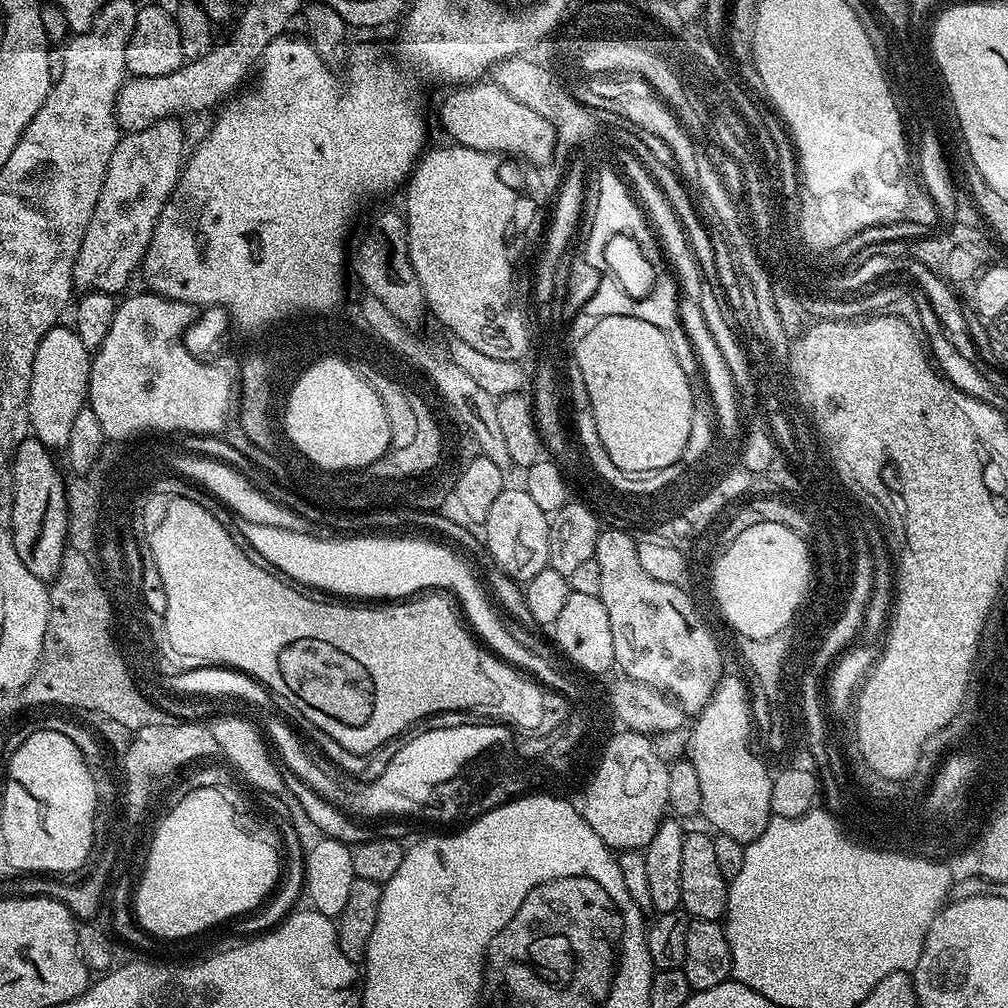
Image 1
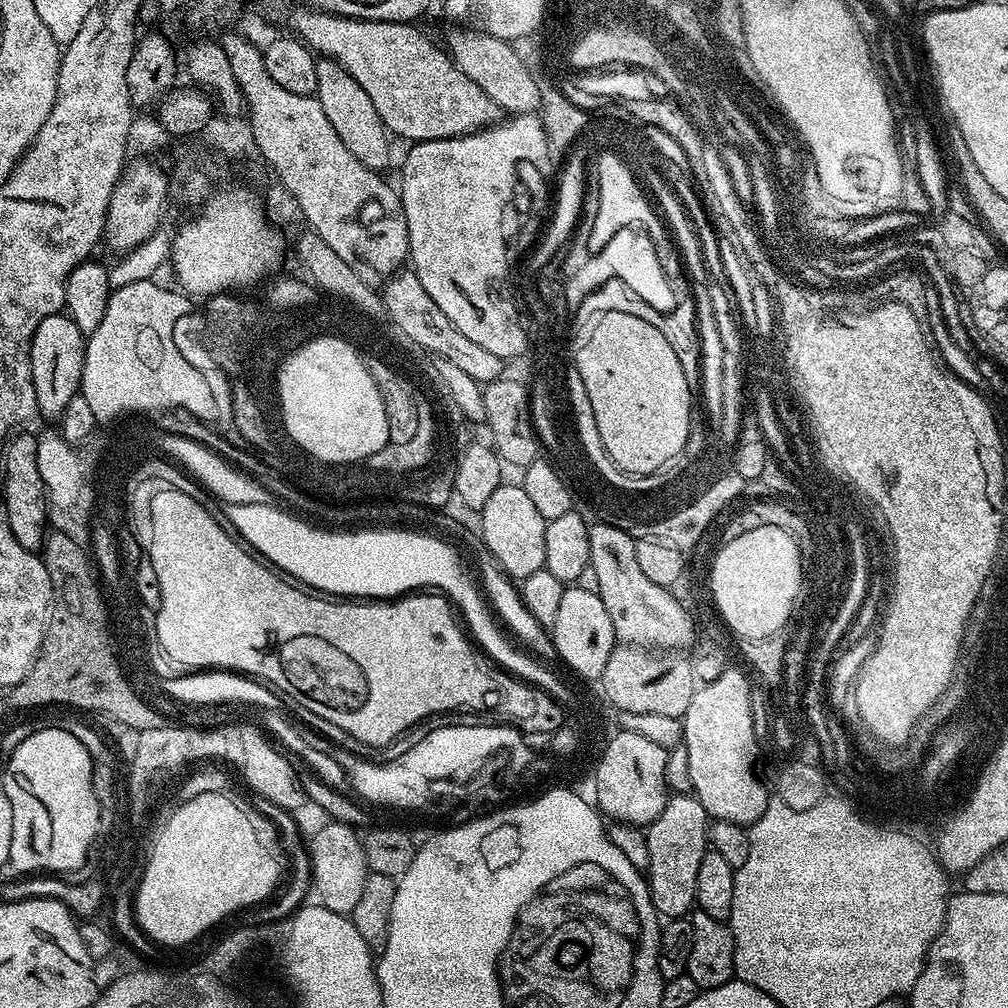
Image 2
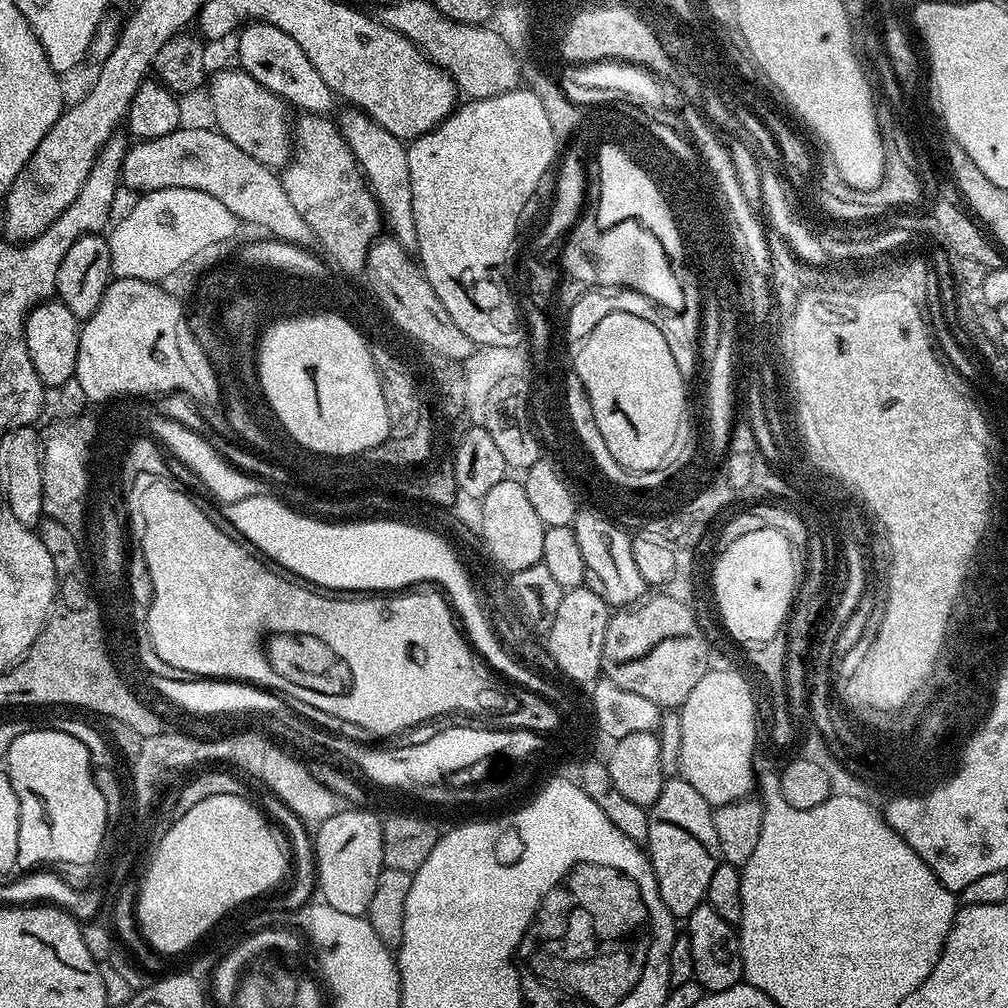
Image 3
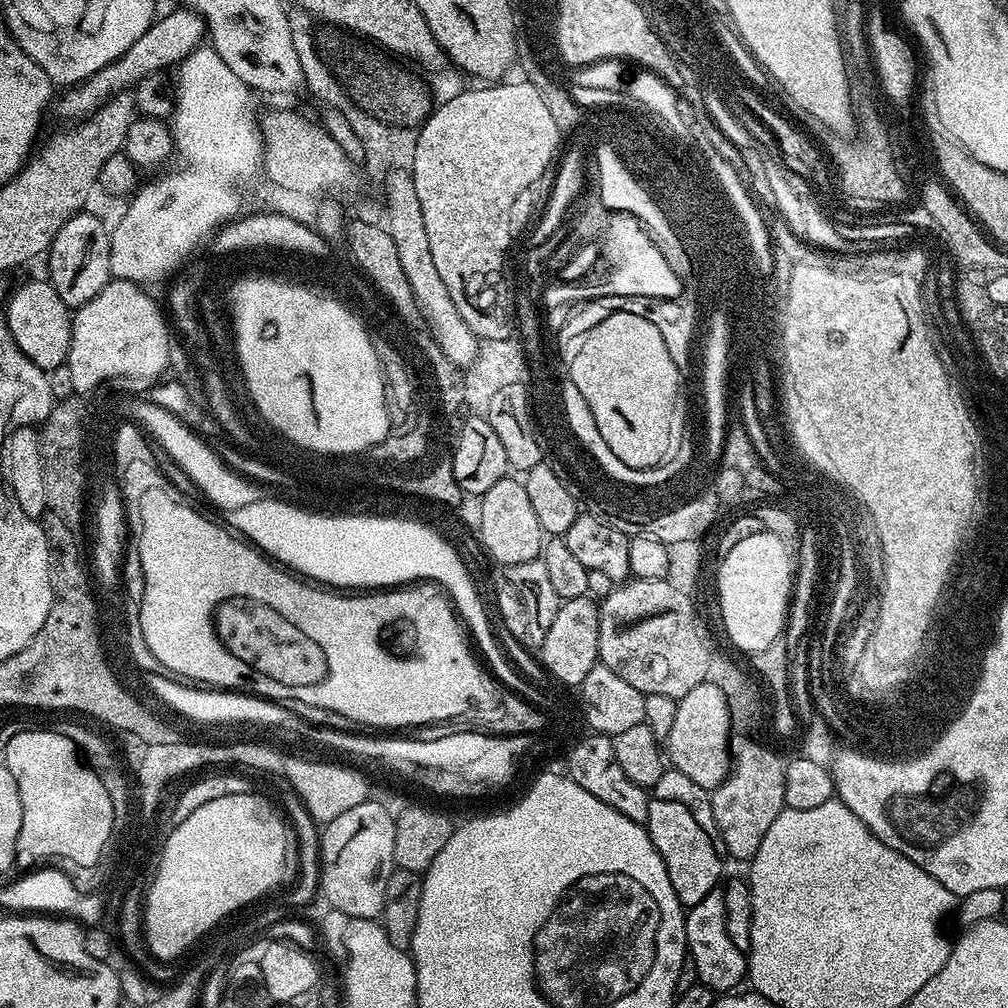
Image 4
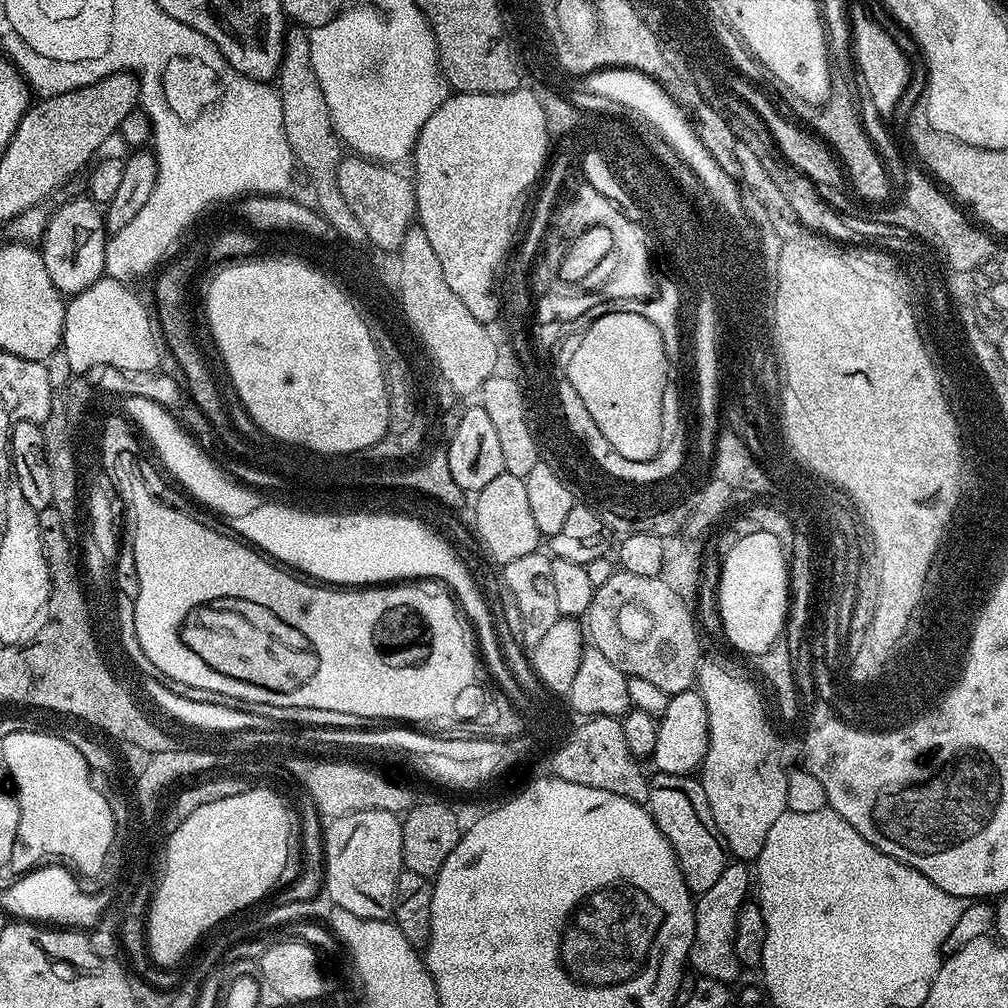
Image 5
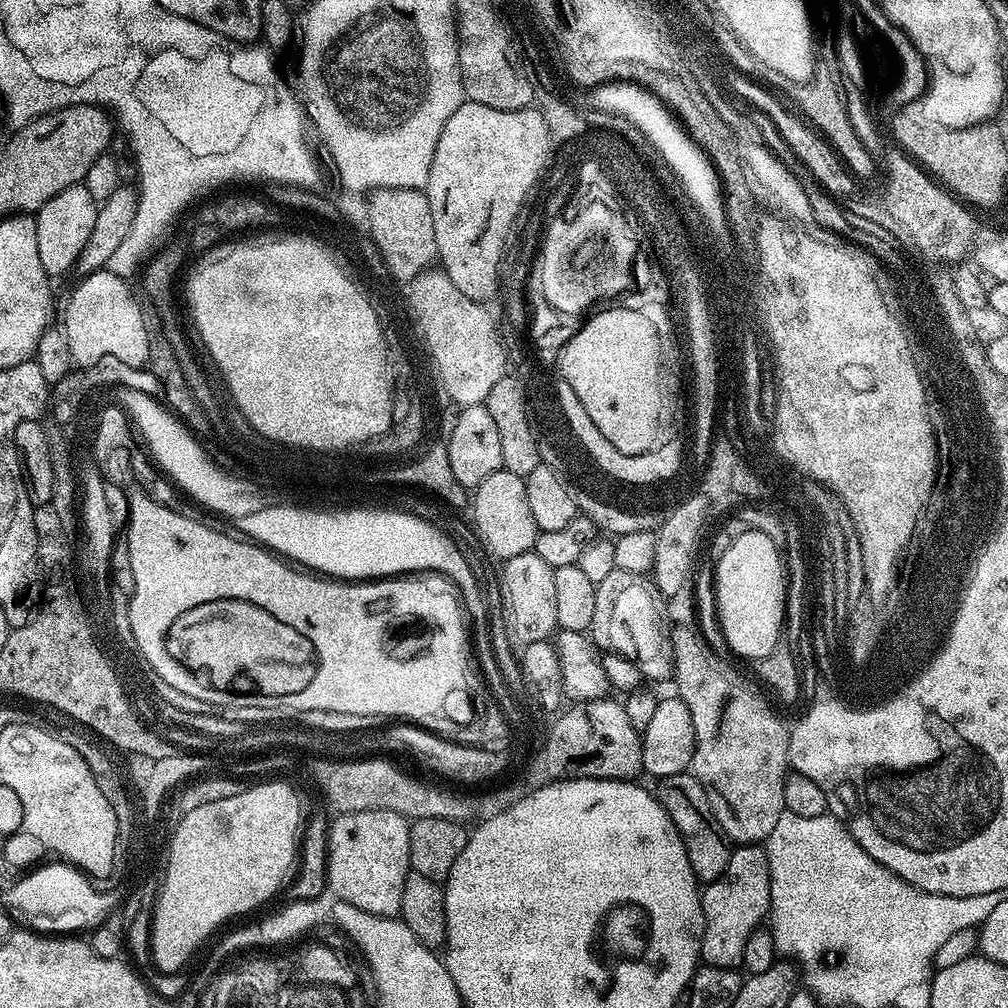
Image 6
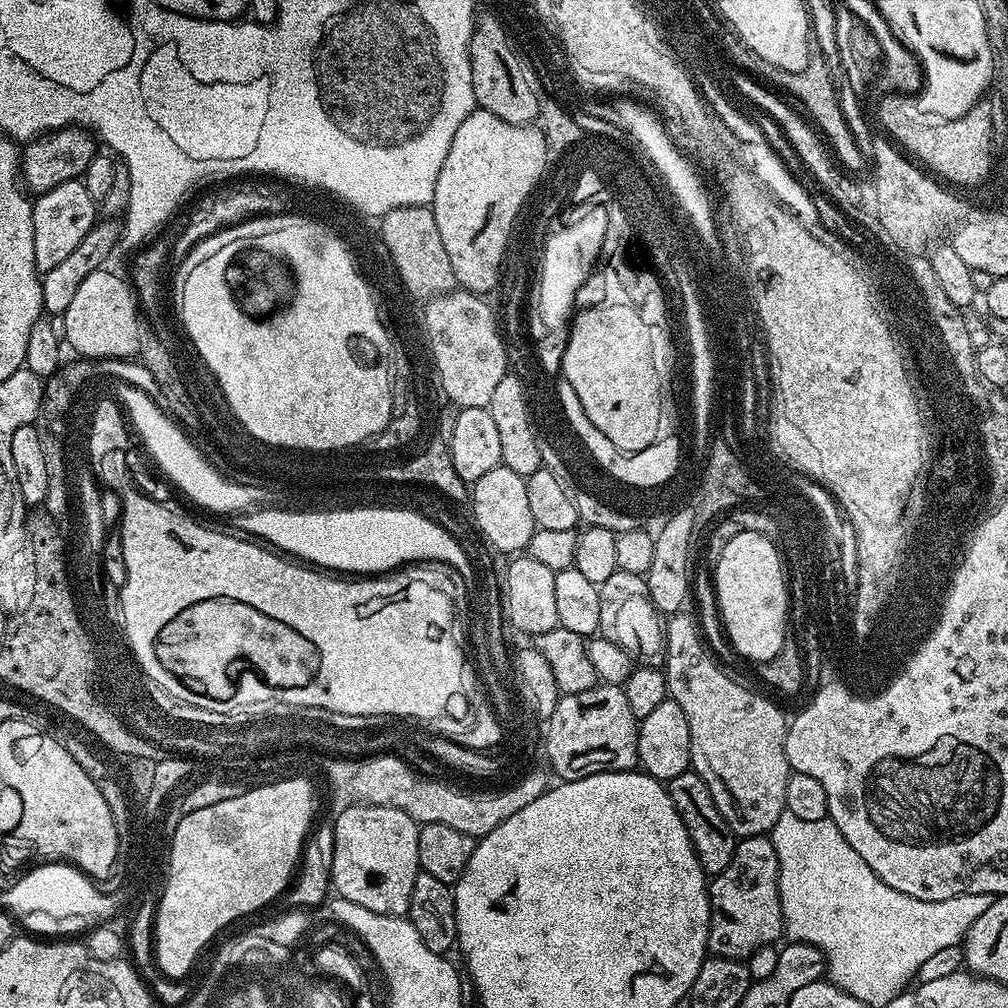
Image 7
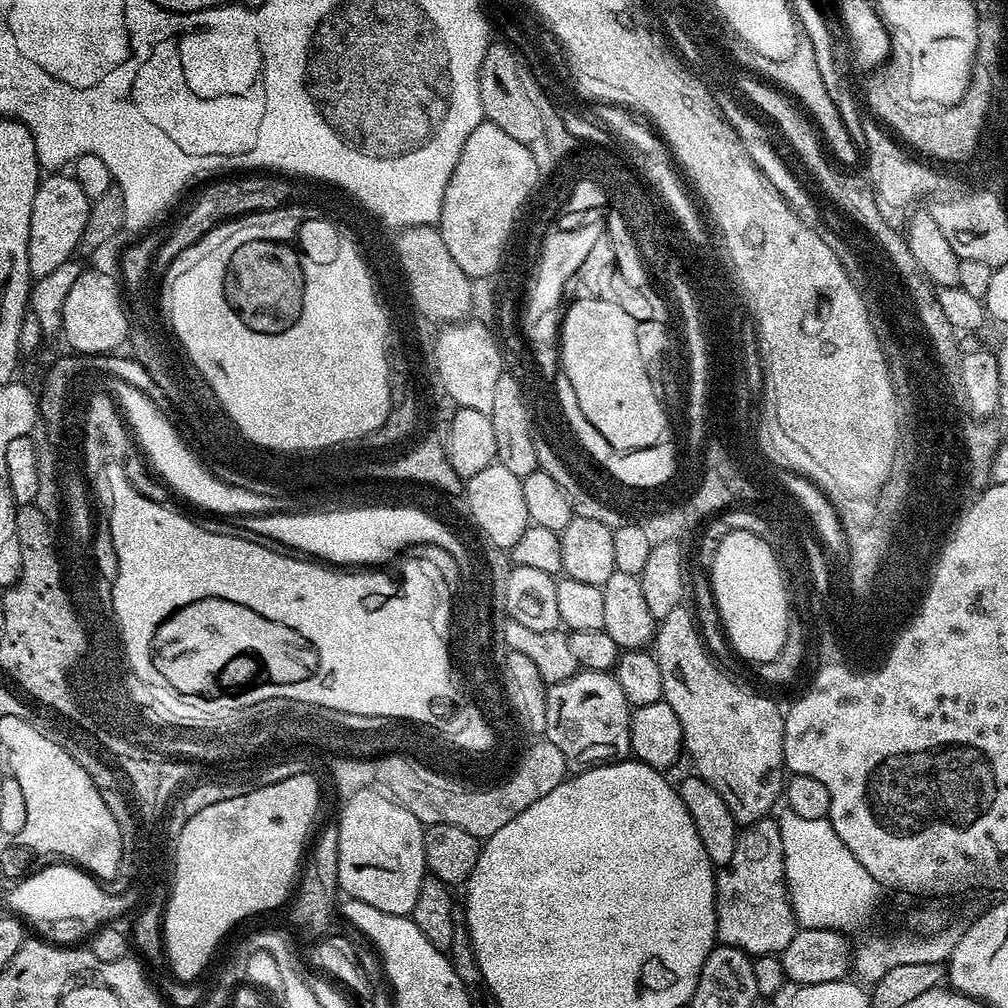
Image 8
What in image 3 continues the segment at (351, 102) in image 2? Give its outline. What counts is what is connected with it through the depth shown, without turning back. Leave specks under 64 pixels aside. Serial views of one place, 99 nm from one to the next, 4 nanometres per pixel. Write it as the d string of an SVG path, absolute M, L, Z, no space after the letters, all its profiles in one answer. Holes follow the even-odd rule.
M348 110L338 119L340 133L348 148L356 155L356 162L382 213L383 223L391 239L412 250L418 242L418 226L414 222L414 192L410 190L410 162L405 141L387 132L371 116L359 110Z

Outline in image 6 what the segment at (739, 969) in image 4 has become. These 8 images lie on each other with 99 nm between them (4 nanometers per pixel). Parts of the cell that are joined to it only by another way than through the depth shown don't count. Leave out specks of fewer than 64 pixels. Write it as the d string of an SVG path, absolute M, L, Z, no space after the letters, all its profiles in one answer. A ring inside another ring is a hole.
M760 844L733 847L730 862L717 880L701 891L704 933L700 958L707 966L739 969L746 938L765 923L770 906L770 866L767 851Z

